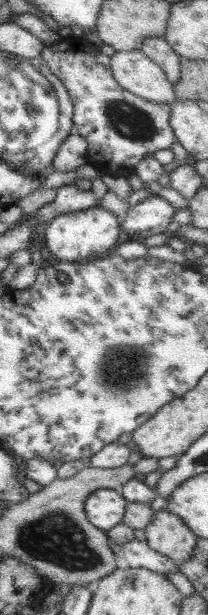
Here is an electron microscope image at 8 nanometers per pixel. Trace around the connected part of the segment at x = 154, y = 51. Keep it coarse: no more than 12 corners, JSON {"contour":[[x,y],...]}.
{"contour":[[164,37],[146,38],[140,50],[165,72],[180,81],[180,57]]}

